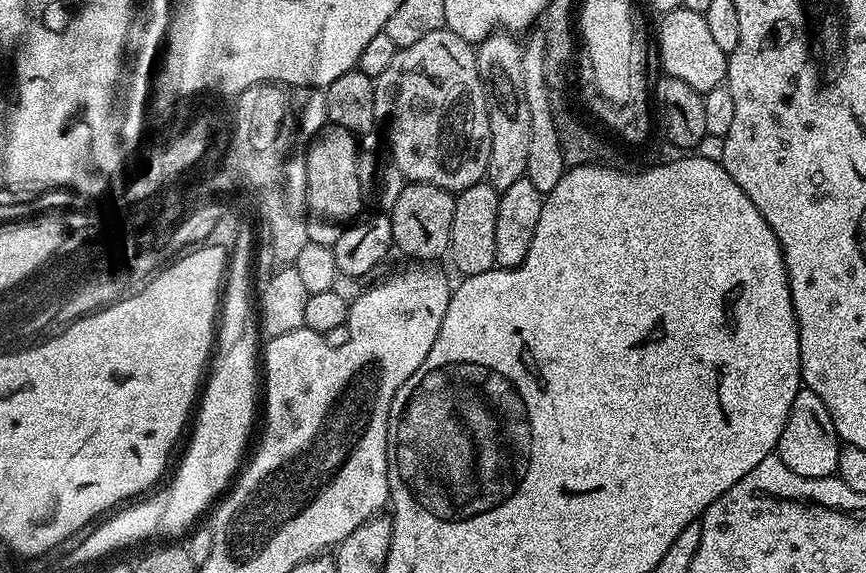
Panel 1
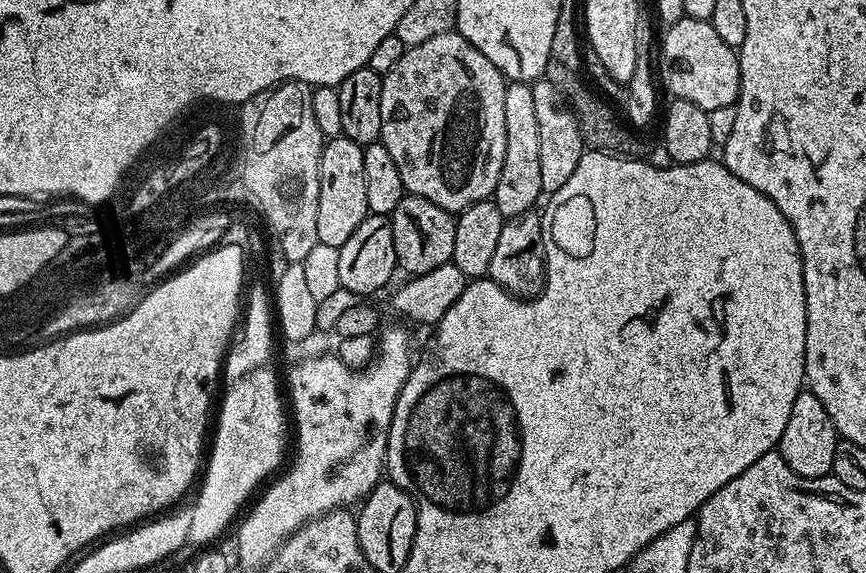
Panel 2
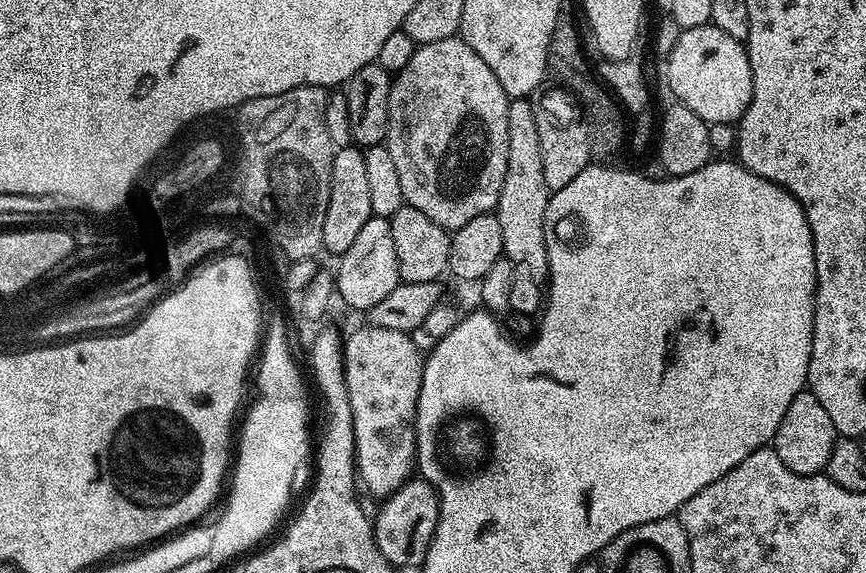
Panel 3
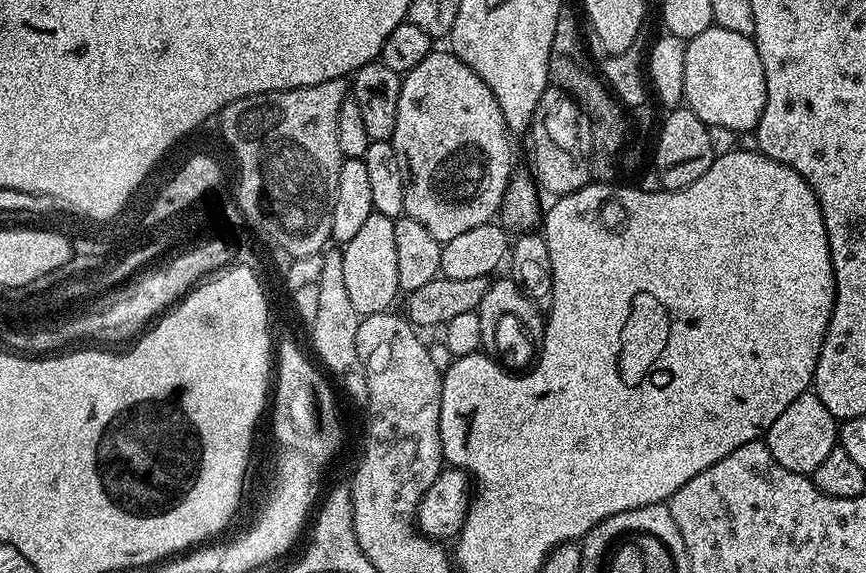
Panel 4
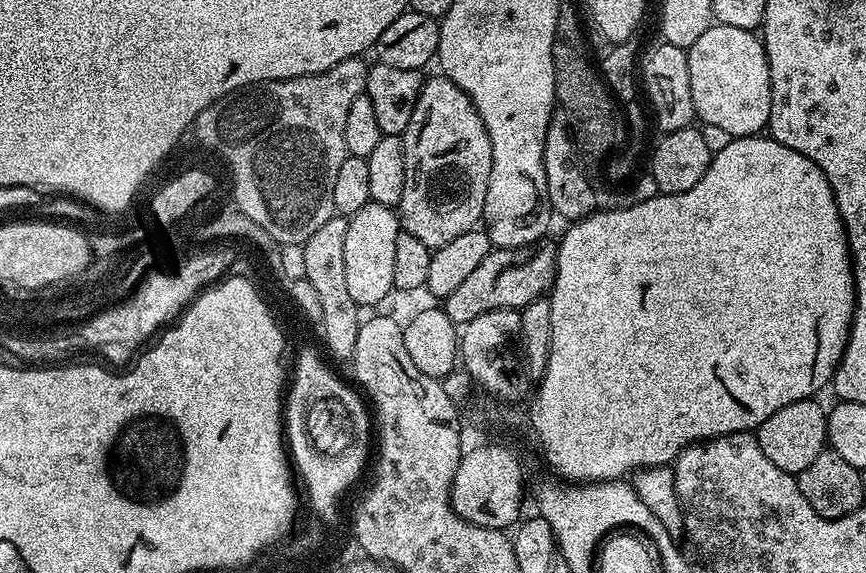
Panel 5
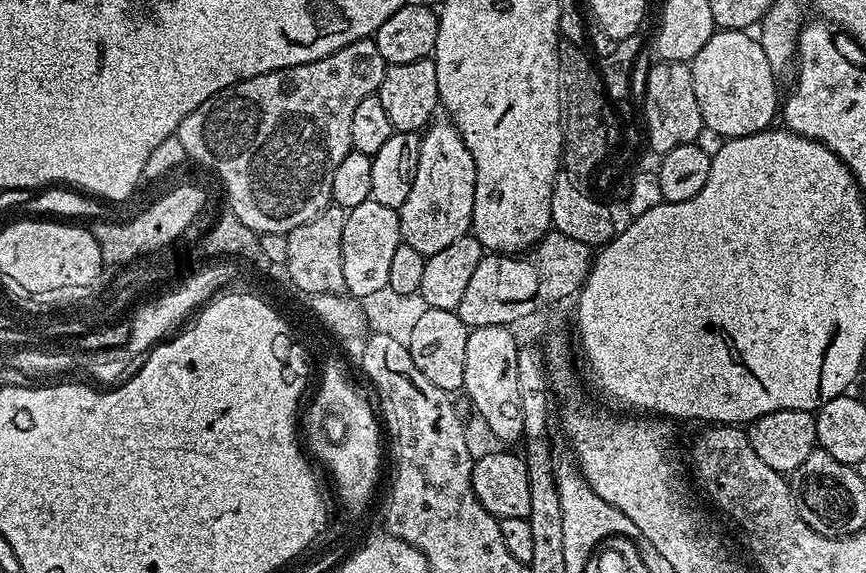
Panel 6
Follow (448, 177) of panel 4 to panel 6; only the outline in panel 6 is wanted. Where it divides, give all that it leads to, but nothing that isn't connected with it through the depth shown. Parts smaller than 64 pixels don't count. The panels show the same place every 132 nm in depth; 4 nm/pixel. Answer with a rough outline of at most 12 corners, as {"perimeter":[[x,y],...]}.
{"perimeter":[[454,125],[420,136],[401,241],[426,258],[469,235],[474,158]]}

